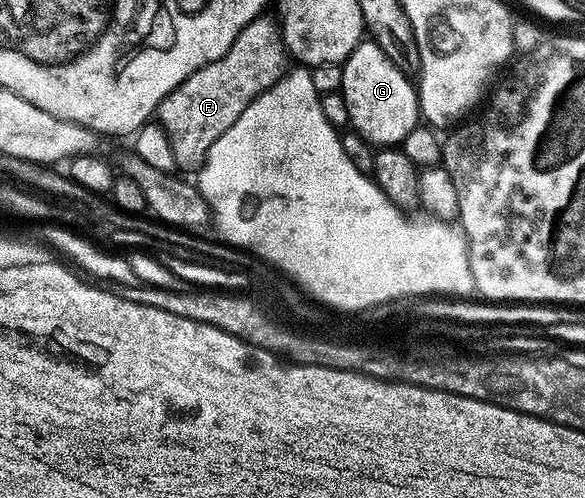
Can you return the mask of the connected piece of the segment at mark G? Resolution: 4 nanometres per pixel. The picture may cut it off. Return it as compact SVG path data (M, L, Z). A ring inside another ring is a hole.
M361 40L354 48L354 52L350 52L350 56L342 65L344 71L342 72L342 84L339 92L345 98L351 129L362 135L369 144L376 148L396 146L403 143L406 136L410 136L410 132L415 126L421 125L420 95L413 79L411 82L408 79L411 77L405 71L399 70L376 42Z

